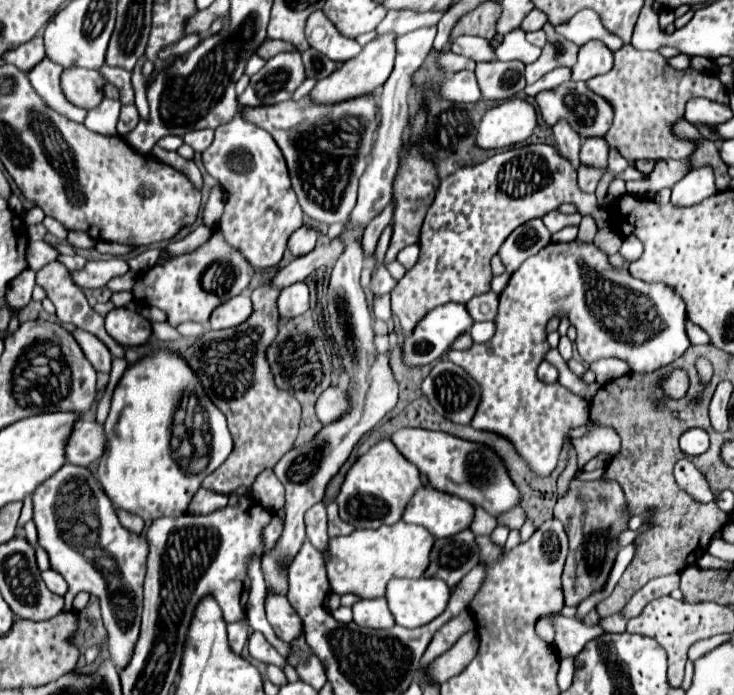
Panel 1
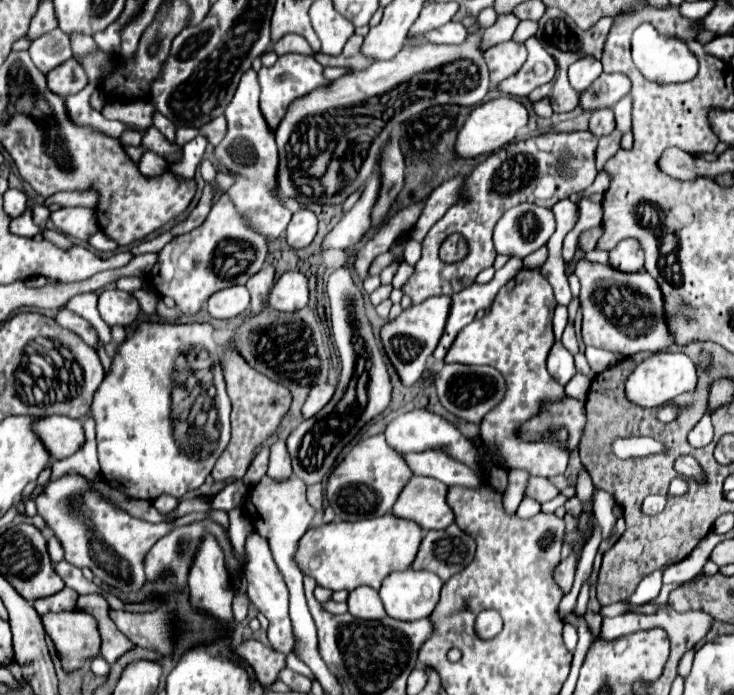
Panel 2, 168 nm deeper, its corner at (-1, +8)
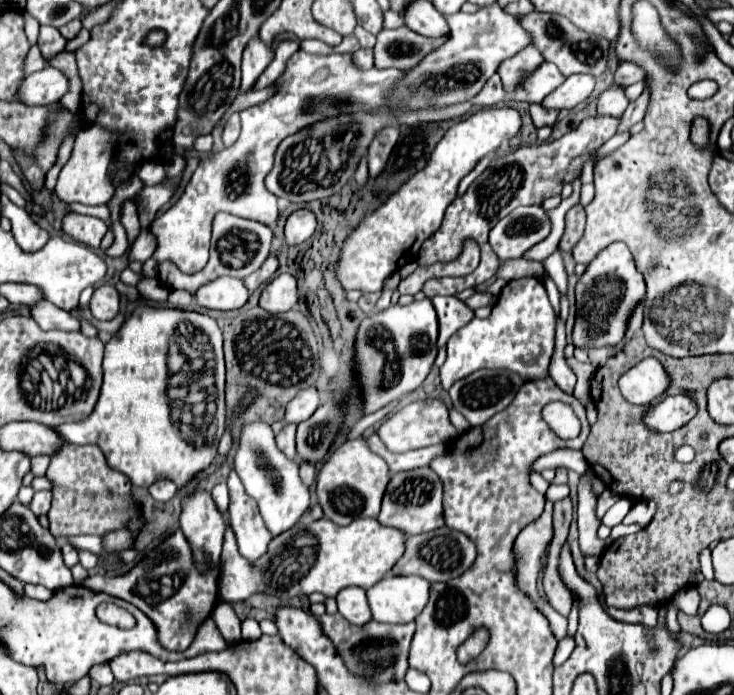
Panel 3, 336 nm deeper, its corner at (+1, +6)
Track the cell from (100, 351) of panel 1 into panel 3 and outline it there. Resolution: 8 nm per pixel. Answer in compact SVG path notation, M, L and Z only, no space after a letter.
M48 300L32 306L32 316L42 330L78 330L80 322L66 310L50 304Z

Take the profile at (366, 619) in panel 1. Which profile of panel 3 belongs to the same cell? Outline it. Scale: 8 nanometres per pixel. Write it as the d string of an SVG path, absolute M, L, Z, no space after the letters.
M344 588L336 596L338 612L352 624L366 624L372 620L372 612L368 606L366 590L362 588Z

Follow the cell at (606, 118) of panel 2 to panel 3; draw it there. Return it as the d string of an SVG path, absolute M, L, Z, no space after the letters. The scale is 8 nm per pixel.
M610 86L606 92L600 94L598 98L598 116L612 116L612 118L620 118L622 112L626 110L628 100L624 96L624 88L620 86Z

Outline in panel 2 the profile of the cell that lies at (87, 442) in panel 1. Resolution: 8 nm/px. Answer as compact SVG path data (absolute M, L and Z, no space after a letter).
M48 416L40 418L38 424L32 426L40 436L40 442L46 444L48 454L54 460L62 460L78 452L84 444L84 428L80 420L72 420L68 416Z

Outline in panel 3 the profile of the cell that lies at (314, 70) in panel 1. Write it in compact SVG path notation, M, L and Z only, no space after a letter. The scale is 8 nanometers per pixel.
M400 26L396 30L382 30L376 36L374 52L374 66L378 70L384 68L406 68L414 66L422 54L428 54L434 46L440 46L442 38L422 38L414 34L410 28Z

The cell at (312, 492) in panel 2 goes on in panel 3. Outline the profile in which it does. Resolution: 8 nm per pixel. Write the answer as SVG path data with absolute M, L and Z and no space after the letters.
M300 462L300 478L302 482L310 488L316 480L316 468L312 464L306 464L306 462Z

